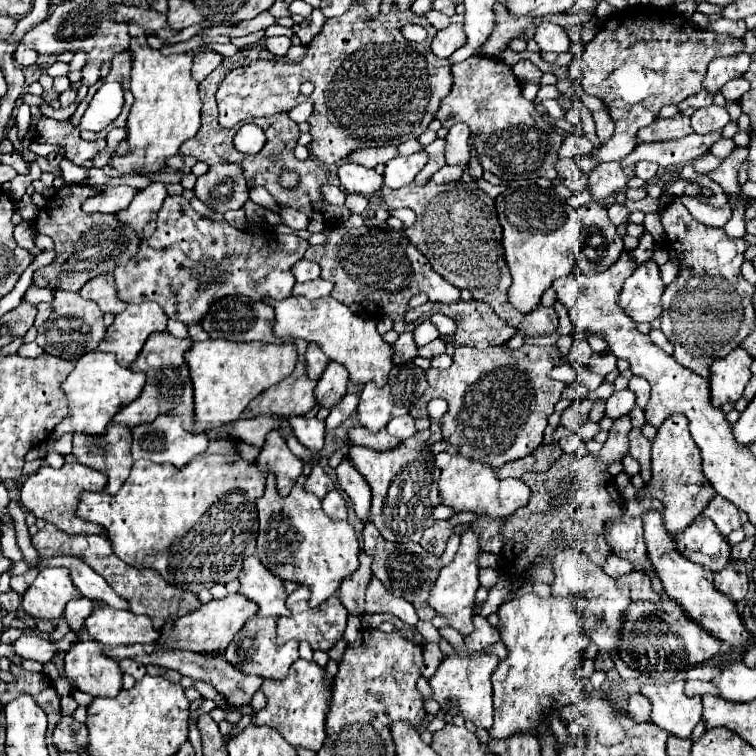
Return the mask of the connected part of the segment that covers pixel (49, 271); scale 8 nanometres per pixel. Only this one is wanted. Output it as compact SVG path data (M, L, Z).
M67 184L61 190L57 190L55 196L49 198L43 210L39 210L33 228L35 232L53 238L57 258L51 266L43 270L35 270L33 286L37 288L51 286L69 292L79 292L83 284L93 276L109 274L119 264L129 262L137 254L139 250L137 234L133 230L127 230L127 226L119 224L119 220L113 214L83 214L81 202L95 194L97 192L93 188L81 184Z

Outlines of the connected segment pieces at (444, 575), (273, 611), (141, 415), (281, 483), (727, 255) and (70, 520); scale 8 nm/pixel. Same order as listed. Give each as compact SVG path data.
M471 530L461 534L461 546L457 550L457 556L453 558L451 564L447 564L441 572L439 578L435 582L435 586L431 588L429 594L429 606L447 618L449 626L455 628L463 638L469 636L473 632L473 606L475 606L475 592L479 588L479 566L477 566L477 554L479 554L479 540L475 538L475 534L471 534Z
M249 556L243 560L243 568L239 572L239 594L259 606L259 616L289 616L291 612L285 606L285 588L279 578L275 578L267 568L259 562L257 556Z
M151 334L139 352L137 360L129 366L129 370L145 372L147 384L137 400L125 406L119 414L115 414L113 422L123 424L127 428L135 428L139 424L153 422L159 414L177 414L183 420L183 428L191 432L193 428L193 386L189 378L189 368L183 360L183 354L191 348L191 340L179 340L171 334Z
M273 430L265 436L265 444L257 456L257 468L261 472L273 472L277 478L277 492L287 496L303 472L303 462L293 456L279 432Z
M675 198L673 202L669 202L663 208L661 224L665 228L669 258L679 260L679 274L665 288L665 292L661 296L661 304L663 304L661 332L675 346L673 356L679 364L693 370L695 374L701 374L703 378L709 378L709 366L715 360L725 358L755 328L755 310L751 306L751 294L753 294L755 286L749 284L741 276L741 264L745 261L744 253L747 247L742 238L727 238L723 228L705 228L705 226L697 224L689 210L683 206L681 198Z
M65 462L59 470L55 470L51 466L41 466L35 474L27 476L27 480L23 482L23 486L21 486L21 504L35 518L43 518L45 522L55 524L59 530L63 530L67 534L101 534L103 528L99 524L83 522L81 518L75 516L75 510L77 510L81 492L98 492L105 488L105 484L107 484L107 476L103 472L87 468L79 462L73 462L73 464Z

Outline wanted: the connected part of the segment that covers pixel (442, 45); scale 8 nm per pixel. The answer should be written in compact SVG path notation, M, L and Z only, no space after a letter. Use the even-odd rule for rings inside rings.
M455 14L451 16L449 26L435 34L431 42L431 50L437 58L449 58L465 42L467 42L467 36L463 34L463 14Z

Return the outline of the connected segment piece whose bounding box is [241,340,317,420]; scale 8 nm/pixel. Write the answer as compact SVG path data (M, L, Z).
M297 340L295 342L297 354L299 354L299 362L293 370L293 374L289 378L285 378L283 382L271 386L269 390L261 392L257 398L253 398L249 402L249 406L243 410L241 418L257 418L257 416L303 416L307 414L315 404L315 396L313 396L313 388L315 382L309 382L307 374L305 374L305 364L303 364L303 352L307 348L305 340Z

